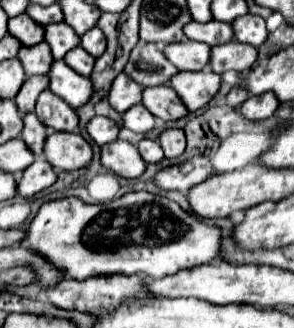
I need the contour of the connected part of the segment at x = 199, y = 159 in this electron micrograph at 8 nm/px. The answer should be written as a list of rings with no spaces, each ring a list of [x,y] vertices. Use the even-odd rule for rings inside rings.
[[[194,156],[182,164],[162,168],[154,182],[162,190],[180,190],[188,192],[192,186],[202,184],[206,178],[214,176],[214,168],[210,166],[210,160],[206,156]]]

